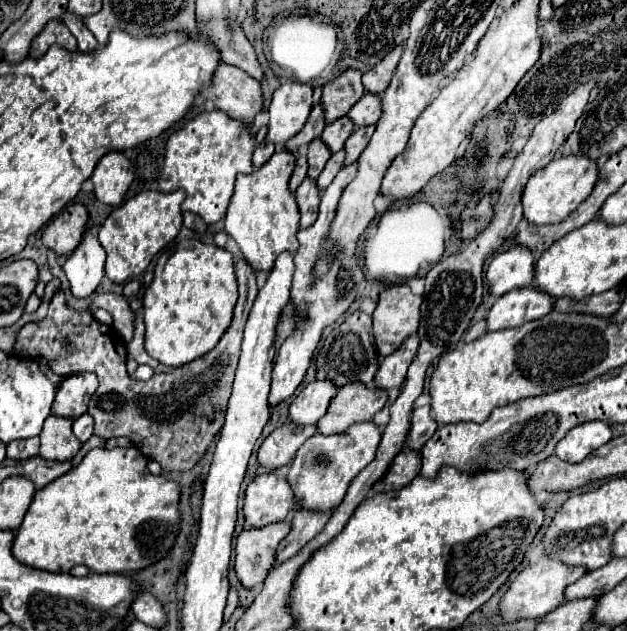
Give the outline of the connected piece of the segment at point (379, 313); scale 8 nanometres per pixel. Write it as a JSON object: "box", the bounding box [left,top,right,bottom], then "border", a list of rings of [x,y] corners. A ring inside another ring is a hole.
{"box":[373,284,421,358],"border":[[[407,284],[387,286],[379,294],[373,312],[373,334],[381,358],[393,354],[407,336],[417,332],[421,296],[415,296]]]}

